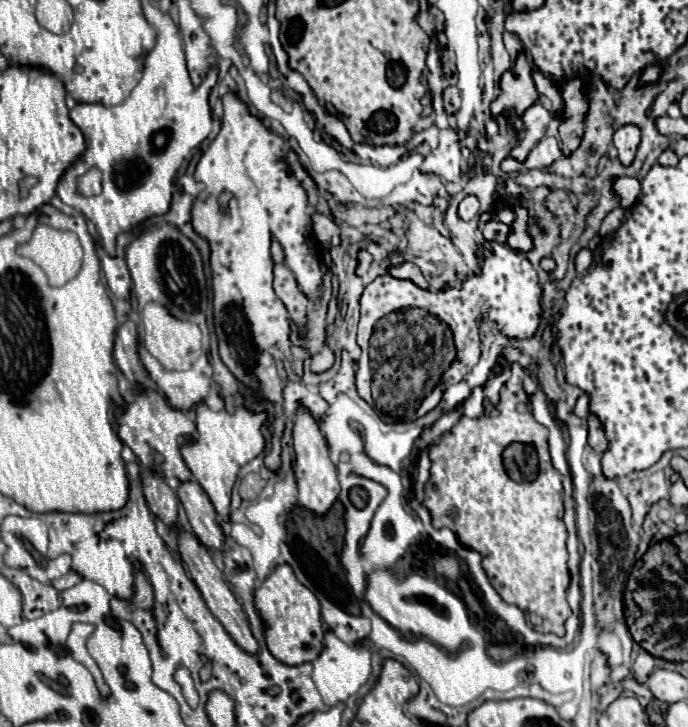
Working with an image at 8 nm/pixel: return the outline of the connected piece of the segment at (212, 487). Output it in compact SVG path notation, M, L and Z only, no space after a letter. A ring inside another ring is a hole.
M232 394L226 402L226 408L214 412L206 402L196 404L196 438L190 438L182 444L180 452L194 480L204 488L214 504L216 512L228 520L230 510L230 492L236 482L238 470L256 458L264 450L264 436L260 432L262 424L267 420L265 414L250 412L244 404L242 394Z

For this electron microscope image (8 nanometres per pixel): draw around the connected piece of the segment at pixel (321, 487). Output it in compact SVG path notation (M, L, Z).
M298 406L298 410L296 410L292 438L294 438L292 448L296 454L298 502L316 514L324 514L338 498L340 484L338 484L338 476L336 476L336 466L332 464L332 460L328 456L328 446L326 446L322 432L320 432L320 426L318 426L316 418L304 406Z

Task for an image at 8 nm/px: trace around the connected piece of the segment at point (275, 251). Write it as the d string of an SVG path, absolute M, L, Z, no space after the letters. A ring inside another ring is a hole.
M272 240L270 246L272 252L272 260L274 260L274 290L278 294L278 298L284 302L284 306L290 312L292 322L296 322L298 332L304 336L306 334L306 310L308 310L308 296L298 288L296 276L290 272L290 268L286 268L286 260L284 260L284 252L282 246L278 244L278 240Z

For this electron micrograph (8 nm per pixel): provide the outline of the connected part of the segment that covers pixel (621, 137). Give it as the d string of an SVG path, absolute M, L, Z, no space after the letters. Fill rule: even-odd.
M620 126L616 132L614 132L614 146L618 148L618 156L620 156L620 162L624 166L630 166L632 160L634 160L634 154L636 154L636 148L640 144L640 130L638 126Z

